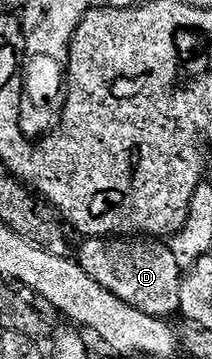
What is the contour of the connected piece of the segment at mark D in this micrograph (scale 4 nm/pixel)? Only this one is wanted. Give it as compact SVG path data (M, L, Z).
M90 237L83 242L79 265L102 288L110 290L126 304L159 318L171 318L180 313L180 261L156 239L105 239Z

